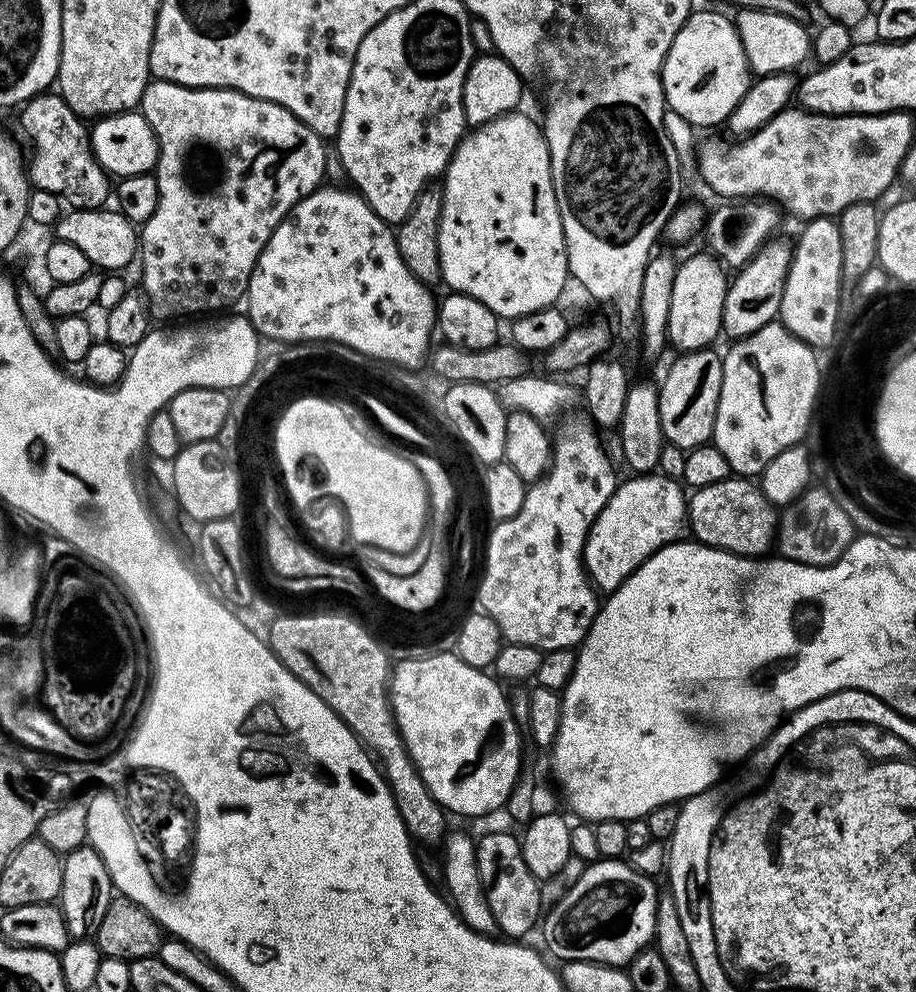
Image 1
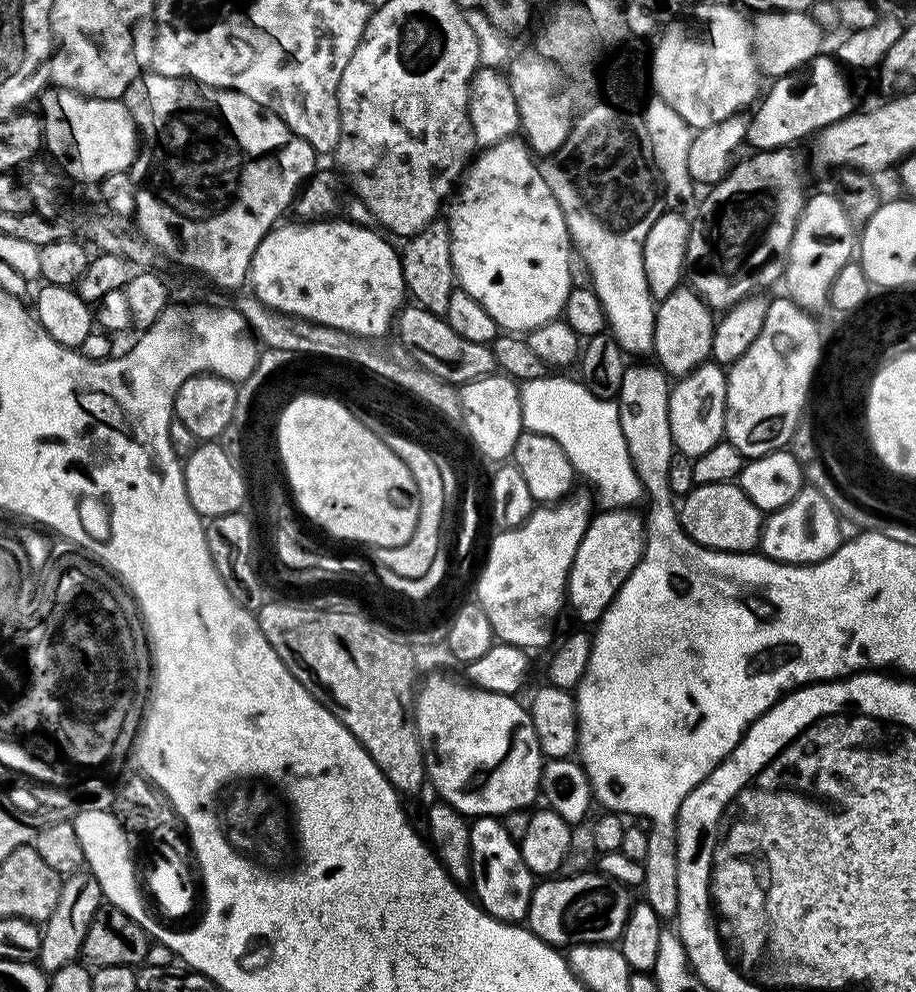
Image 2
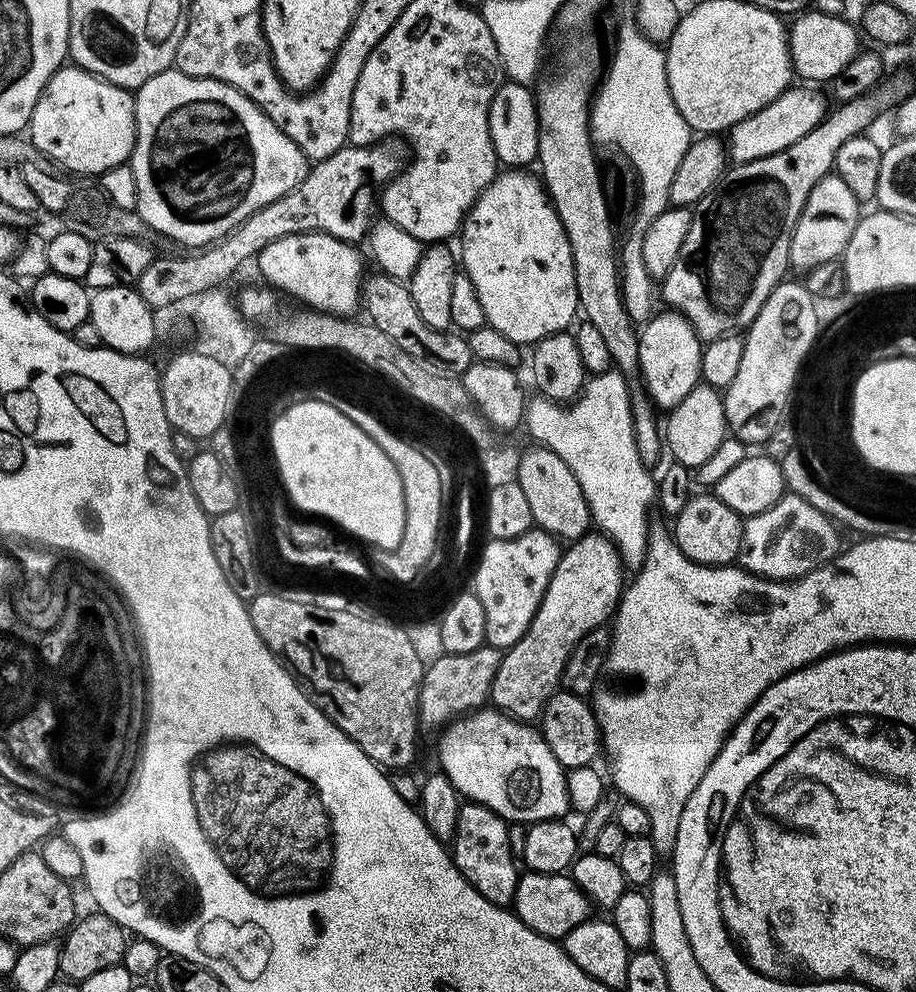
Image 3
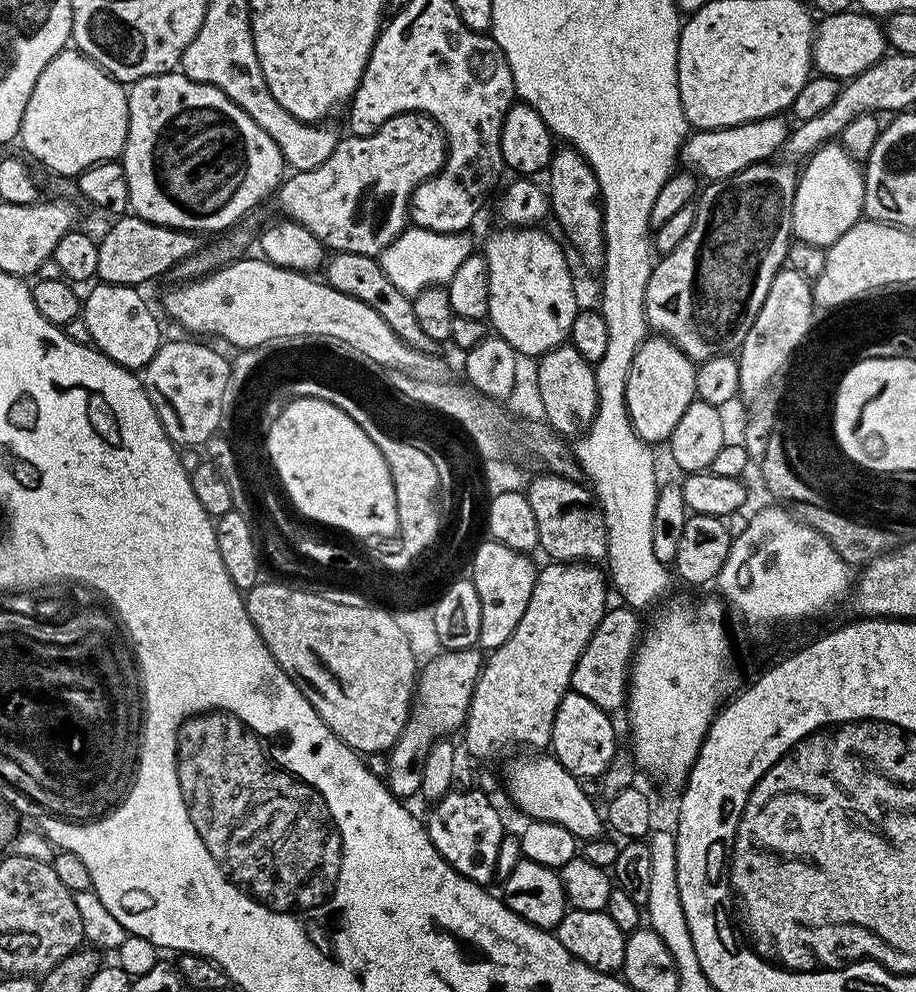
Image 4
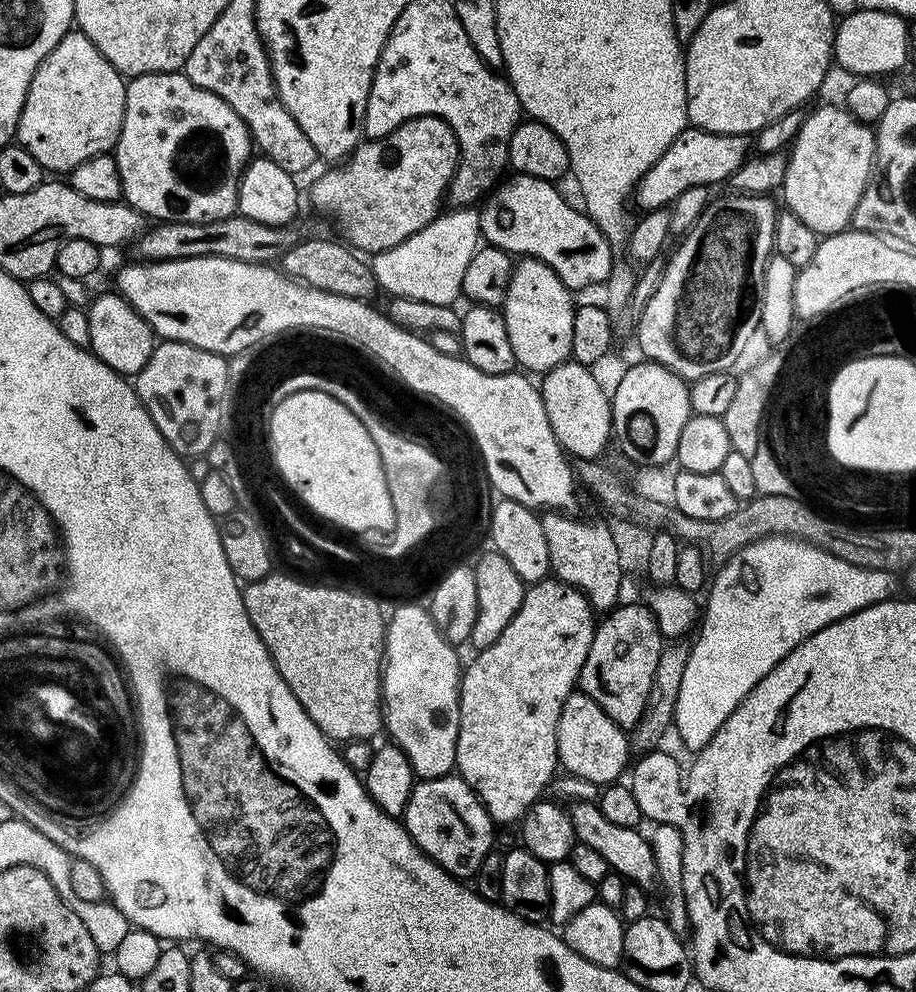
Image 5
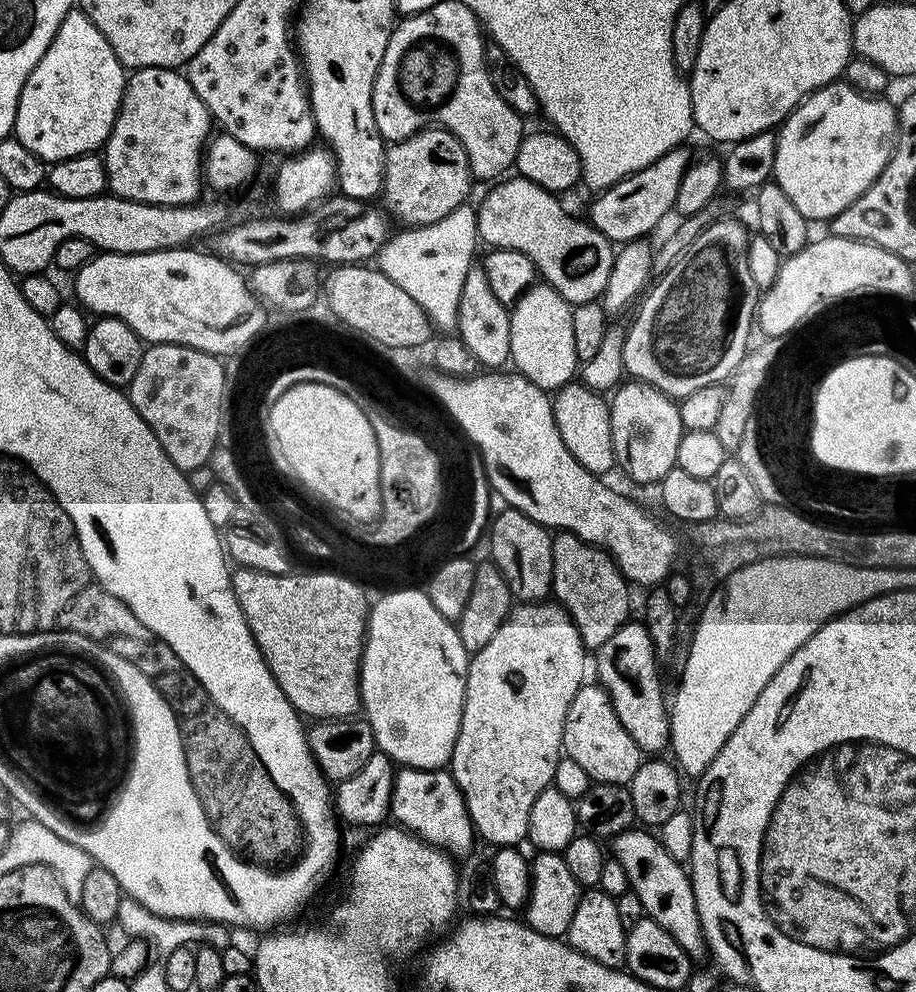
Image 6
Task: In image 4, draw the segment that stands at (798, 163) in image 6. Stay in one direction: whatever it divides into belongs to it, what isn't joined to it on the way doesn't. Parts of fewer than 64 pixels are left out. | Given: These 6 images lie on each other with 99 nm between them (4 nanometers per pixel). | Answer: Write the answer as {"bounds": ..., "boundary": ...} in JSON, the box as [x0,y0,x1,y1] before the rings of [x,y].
{"bounds":[792,142,864,249],"boundary":[[[840,142],[824,143],[808,156],[804,165],[804,169],[799,169],[797,192],[794,194],[792,236],[802,243],[827,249],[864,216],[864,174],[861,165]]]}

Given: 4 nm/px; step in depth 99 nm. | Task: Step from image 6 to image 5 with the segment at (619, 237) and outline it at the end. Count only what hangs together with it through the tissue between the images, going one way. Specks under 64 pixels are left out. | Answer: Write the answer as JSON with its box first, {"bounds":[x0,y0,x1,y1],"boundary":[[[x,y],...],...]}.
{"bounds":[634,127,750,212],"boundary":[[[687,127],[678,138],[646,170],[634,193],[634,204],[644,212],[653,212],[655,208],[668,208],[672,201],[682,194],[682,190],[690,190],[694,186],[708,188],[712,184],[728,182],[733,174],[749,159],[750,144],[743,136],[727,136],[717,132],[707,132],[701,128]]]}

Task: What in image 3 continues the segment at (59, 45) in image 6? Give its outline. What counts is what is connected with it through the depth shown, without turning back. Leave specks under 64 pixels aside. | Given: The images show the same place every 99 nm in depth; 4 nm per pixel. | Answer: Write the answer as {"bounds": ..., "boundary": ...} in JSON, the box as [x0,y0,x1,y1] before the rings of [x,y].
{"bounds":[26,66,136,178],"boundary":[[[65,66],[46,82],[26,132],[42,154],[69,173],[96,178],[131,157],[136,144],[136,98],[129,89],[93,76],[87,67]]]}

